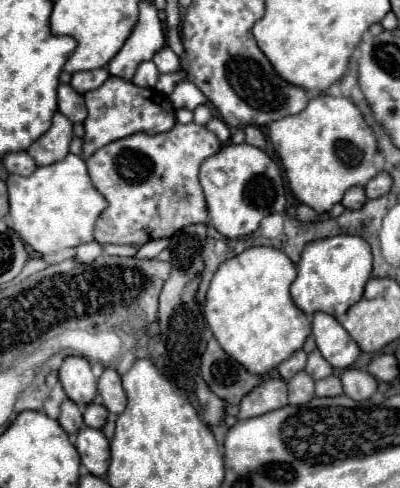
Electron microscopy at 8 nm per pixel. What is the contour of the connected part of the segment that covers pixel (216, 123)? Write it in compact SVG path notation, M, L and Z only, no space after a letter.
M212 118L208 124L206 124L206 128L208 130L212 130L218 138L220 138L220 142L222 144L228 144L228 138L230 138L230 128L228 128L228 124L224 124L220 118Z

